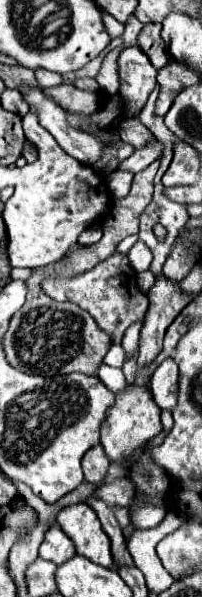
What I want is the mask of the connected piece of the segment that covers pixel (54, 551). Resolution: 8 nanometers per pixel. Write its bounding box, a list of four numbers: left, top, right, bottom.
[39,524,75,566]

